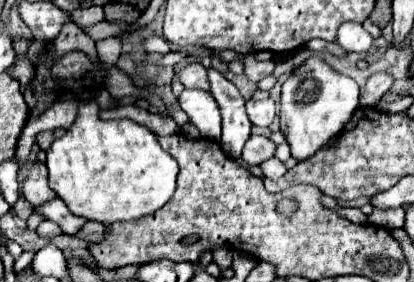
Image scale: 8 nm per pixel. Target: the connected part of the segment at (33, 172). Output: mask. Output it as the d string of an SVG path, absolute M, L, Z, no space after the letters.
M41 162L29 164L27 180L23 182L23 196L27 202L35 206L43 206L45 202L55 198L55 192L47 186L47 166Z

